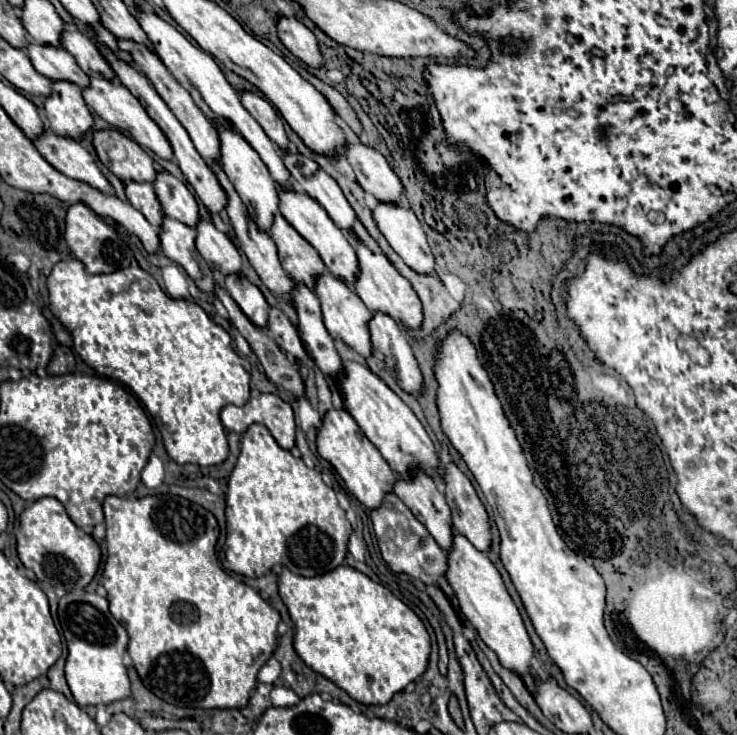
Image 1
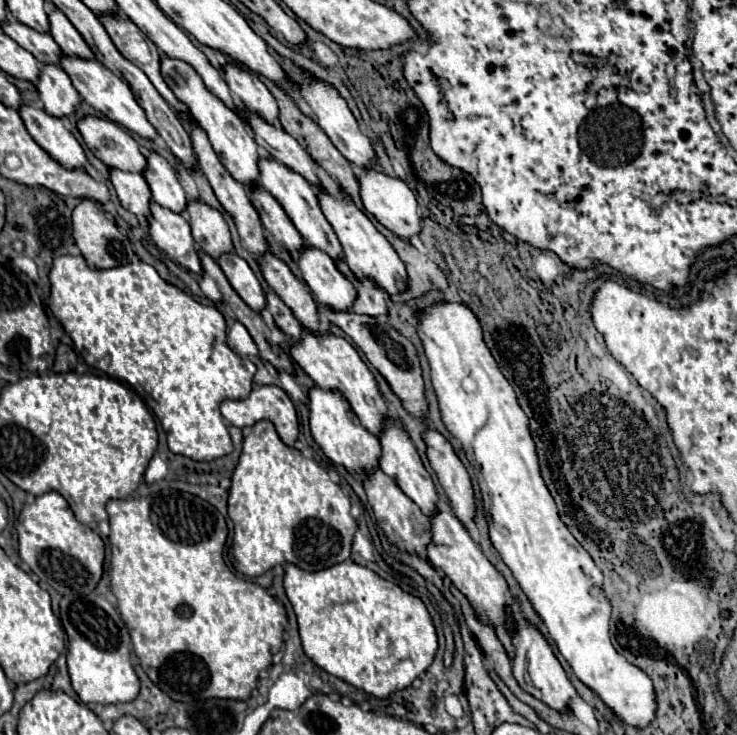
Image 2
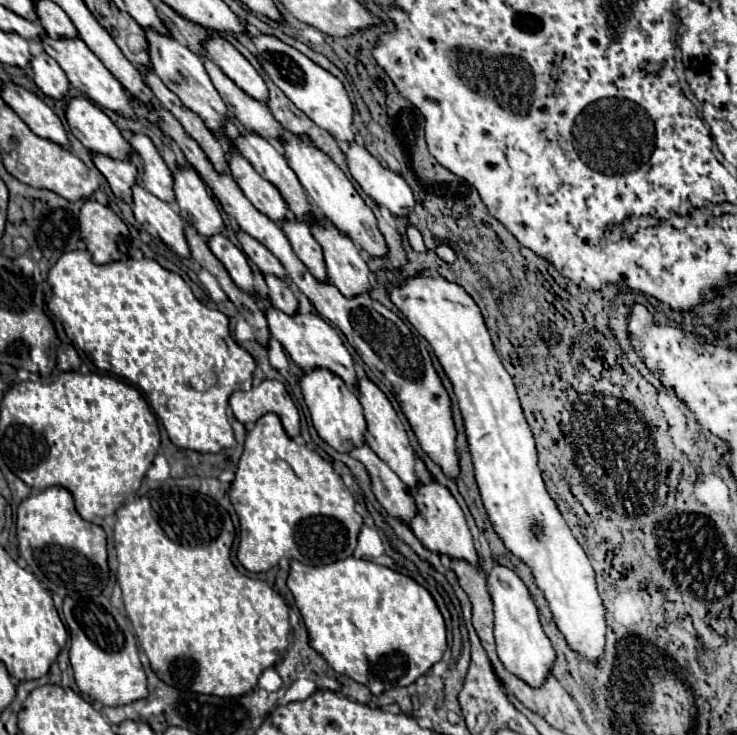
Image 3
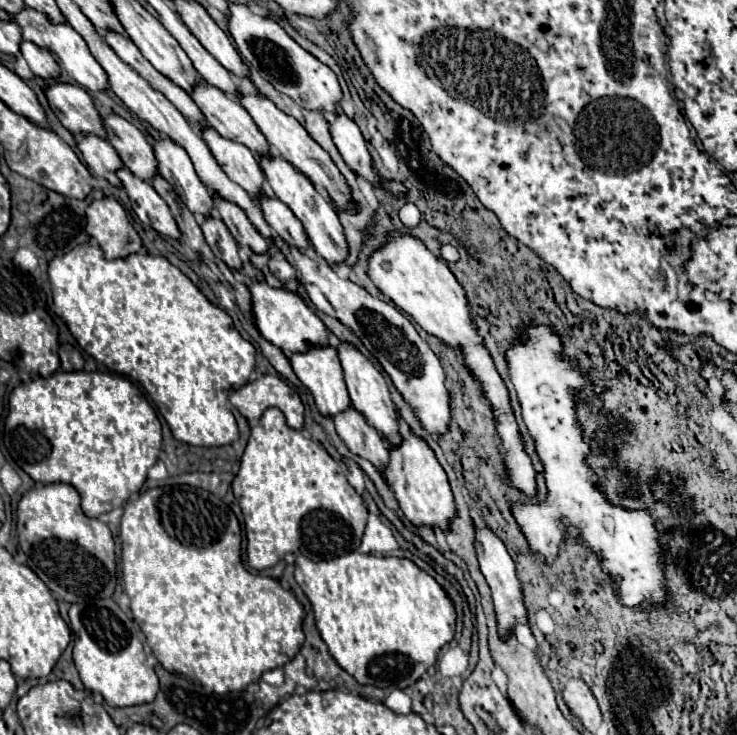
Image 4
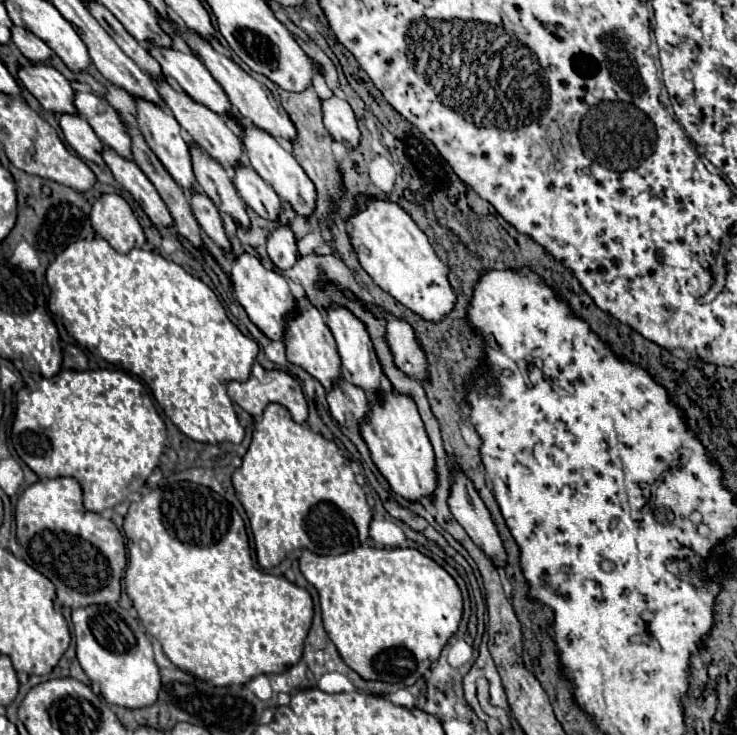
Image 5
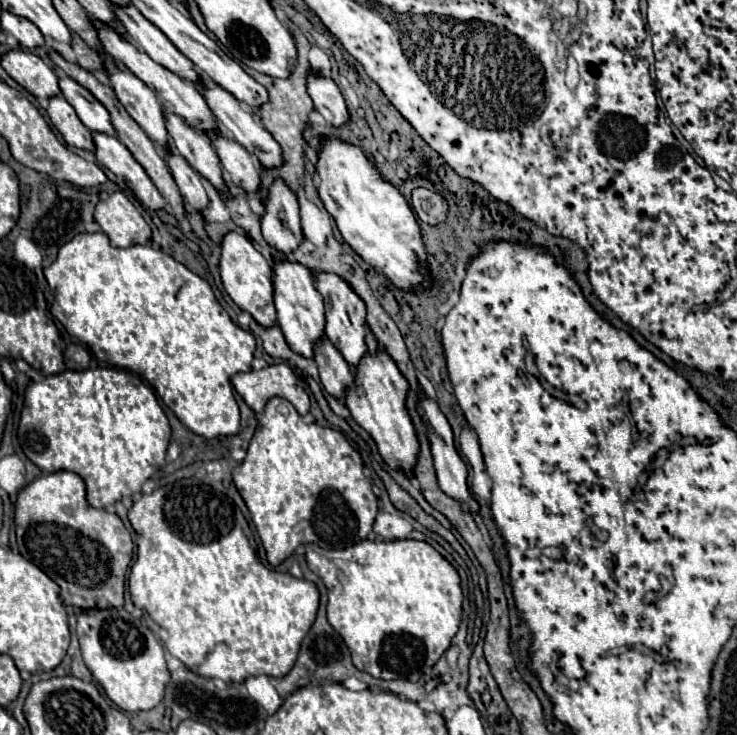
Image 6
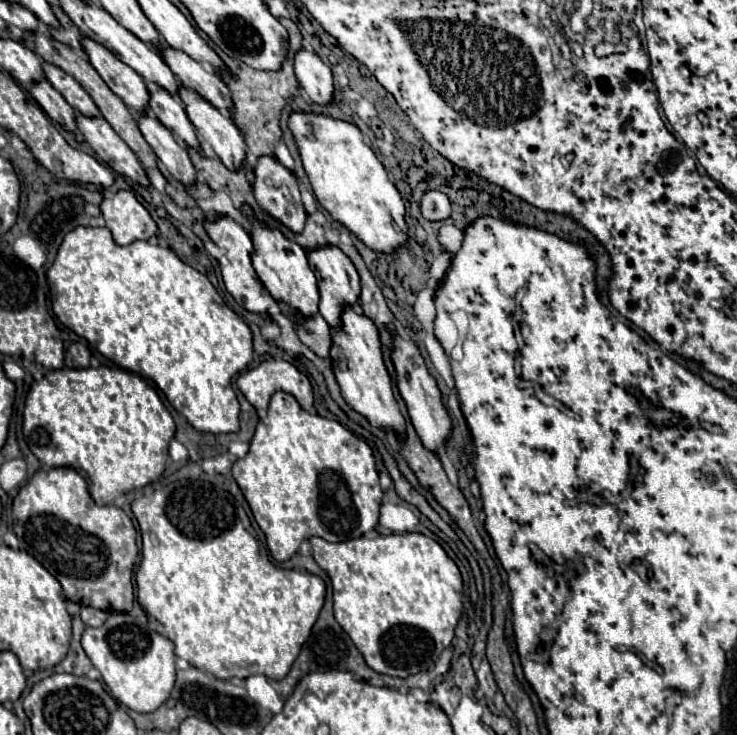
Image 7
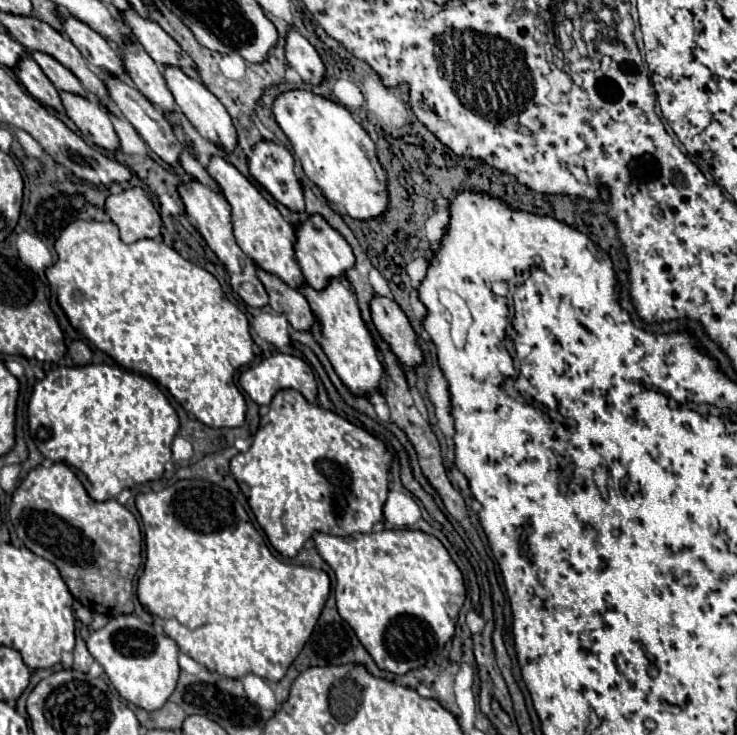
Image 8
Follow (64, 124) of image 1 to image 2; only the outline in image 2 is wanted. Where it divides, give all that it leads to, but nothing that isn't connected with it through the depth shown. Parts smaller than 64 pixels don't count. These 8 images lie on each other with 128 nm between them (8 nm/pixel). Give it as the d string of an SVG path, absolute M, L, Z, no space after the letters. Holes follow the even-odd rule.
M56 64L42 66L36 88L44 102L44 110L58 118L72 114L76 110L76 104L80 102L80 96L72 86L68 74Z

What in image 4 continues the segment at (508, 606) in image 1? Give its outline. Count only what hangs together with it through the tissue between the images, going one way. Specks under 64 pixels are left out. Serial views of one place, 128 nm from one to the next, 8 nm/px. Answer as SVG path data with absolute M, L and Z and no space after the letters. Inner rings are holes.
M408 434L402 436L400 444L392 444L388 440L384 440L386 448L388 448L388 464L384 466L384 478L388 482L388 486L392 488L402 512L406 514L406 518L412 524L428 524L428 526L438 526L442 530L448 528L450 518L456 512L456 504L446 480L446 472L442 470L440 462L436 460L432 448L426 444L424 438L416 436L416 434Z

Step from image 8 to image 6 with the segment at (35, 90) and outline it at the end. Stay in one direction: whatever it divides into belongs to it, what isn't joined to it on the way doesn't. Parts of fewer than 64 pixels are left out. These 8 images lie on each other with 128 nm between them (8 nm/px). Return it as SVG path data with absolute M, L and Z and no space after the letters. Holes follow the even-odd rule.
M52 96L48 100L46 112L48 112L52 124L58 128L58 132L62 134L62 138L70 146L84 148L84 150L94 150L90 130L84 128L84 124L80 124L80 118L76 116L76 112L72 112L72 106L62 96Z

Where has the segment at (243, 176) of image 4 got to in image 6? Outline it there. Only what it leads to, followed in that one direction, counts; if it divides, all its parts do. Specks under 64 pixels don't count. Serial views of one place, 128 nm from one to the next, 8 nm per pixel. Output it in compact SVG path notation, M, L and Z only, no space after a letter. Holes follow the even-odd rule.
M90 18L90 24L92 24L92 28L96 30L98 40L102 42L104 54L106 54L106 56L112 56L112 58L118 60L120 64L124 64L130 72L134 72L150 90L156 92L156 96L158 96L158 100L160 100L160 104L162 104L164 108L168 108L170 112L176 112L178 116L184 116L184 120L188 120L188 124L190 124L192 128L198 128L198 130L202 130L202 132L206 132L206 130L210 130L210 128L216 126L216 122L214 122L214 118L212 118L212 112L210 112L206 100L202 98L200 90L196 90L196 86L194 86L192 82L186 82L186 80L180 78L178 74L174 74L174 72L170 72L168 68L156 64L144 50L136 48L126 36L118 34L112 26L108 26L108 24L104 24L104 22L96 20L96 18Z

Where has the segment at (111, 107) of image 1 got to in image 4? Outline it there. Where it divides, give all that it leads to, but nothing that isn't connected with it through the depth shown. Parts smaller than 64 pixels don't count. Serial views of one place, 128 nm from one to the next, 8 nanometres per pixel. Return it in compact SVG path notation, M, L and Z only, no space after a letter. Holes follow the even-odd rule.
M24 6L18 14L14 14L14 20L18 22L18 26L22 28L22 36L46 50L50 50L56 56L58 66L70 76L74 78L78 84L82 84L84 88L98 92L98 90L106 90L108 88L108 80L106 80L106 72L102 70L102 66L94 60L94 56L90 54L88 46L84 44L84 38L70 26L70 24L56 24L52 22L44 12L38 12L30 6Z

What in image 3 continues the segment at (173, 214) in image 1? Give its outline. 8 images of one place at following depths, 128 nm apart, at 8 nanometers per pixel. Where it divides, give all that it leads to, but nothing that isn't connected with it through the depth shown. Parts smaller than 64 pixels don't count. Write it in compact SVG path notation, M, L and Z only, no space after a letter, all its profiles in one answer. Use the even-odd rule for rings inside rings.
M134 132L132 138L128 138L130 144L130 162L138 168L138 174L144 174L146 178L138 178L138 182L148 188L154 196L158 196L164 202L174 202L174 190L172 190L172 174L160 154L156 152L156 146L146 134Z

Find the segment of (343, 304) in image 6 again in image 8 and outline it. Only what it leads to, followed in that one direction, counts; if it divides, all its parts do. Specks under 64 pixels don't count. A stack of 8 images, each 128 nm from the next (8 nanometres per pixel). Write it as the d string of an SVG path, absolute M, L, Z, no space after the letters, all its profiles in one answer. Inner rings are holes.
M320 214L308 216L302 224L296 226L296 242L294 242L294 260L298 262L306 282L316 290L324 288L330 278L340 278L348 268L354 266L354 254L344 236L328 224L328 220Z

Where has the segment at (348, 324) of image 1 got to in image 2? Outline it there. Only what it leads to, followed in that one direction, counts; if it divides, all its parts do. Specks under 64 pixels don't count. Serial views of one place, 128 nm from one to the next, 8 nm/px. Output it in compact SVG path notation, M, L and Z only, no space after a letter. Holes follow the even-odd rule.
M304 246L298 258L304 282L316 294L318 302L336 310L350 310L356 300L354 284L336 270L334 260L314 246Z

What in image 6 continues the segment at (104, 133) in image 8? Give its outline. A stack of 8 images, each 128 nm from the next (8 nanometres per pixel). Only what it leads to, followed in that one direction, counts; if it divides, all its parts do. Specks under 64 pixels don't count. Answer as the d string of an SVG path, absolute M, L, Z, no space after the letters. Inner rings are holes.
M92 132L92 140L94 140L94 146L96 146L94 154L96 154L98 162L102 166L106 166L110 172L114 172L116 176L124 178L130 184L136 198L146 208L158 210L158 208L166 206L162 194L158 192L158 188L150 180L146 170L136 162L136 158L130 154L130 150L116 136Z

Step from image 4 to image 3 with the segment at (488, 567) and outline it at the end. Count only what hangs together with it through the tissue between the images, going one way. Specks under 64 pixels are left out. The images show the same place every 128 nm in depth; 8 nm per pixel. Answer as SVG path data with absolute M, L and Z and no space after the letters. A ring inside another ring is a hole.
M492 562L488 584L492 592L492 602L494 602L494 638L496 638L500 662L512 674L520 676L524 682L532 686L542 684L542 680L546 678L554 662L554 650L540 626L538 610L528 594L528 588L524 586L524 582L518 578L518 574L512 568L506 568L498 562Z

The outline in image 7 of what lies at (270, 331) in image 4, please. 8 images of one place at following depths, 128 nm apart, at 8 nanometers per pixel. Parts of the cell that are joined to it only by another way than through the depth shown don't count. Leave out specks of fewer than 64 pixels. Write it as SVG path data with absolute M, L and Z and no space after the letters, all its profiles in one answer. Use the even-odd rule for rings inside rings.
M218 216L216 220L204 220L204 230L208 232L210 240L222 250L222 258L220 258L220 270L222 270L222 278L226 284L226 290L234 296L234 300L244 306L248 312L270 312L272 308L276 308L274 298L270 296L270 292L264 288L264 284L260 284L260 278L256 276L252 262L250 262L250 252L252 252L252 240L248 236L248 232L236 224L230 216Z

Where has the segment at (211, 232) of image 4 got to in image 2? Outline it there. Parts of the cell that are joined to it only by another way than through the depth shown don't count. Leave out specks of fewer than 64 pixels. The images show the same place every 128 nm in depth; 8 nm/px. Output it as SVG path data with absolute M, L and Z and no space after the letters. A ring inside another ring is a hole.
M228 252L218 258L218 264L224 270L226 278L230 280L232 288L240 294L240 298L252 310L260 312L266 306L266 298L264 298L264 290L262 290L258 278L250 270L248 262L244 258L240 258L236 252Z

